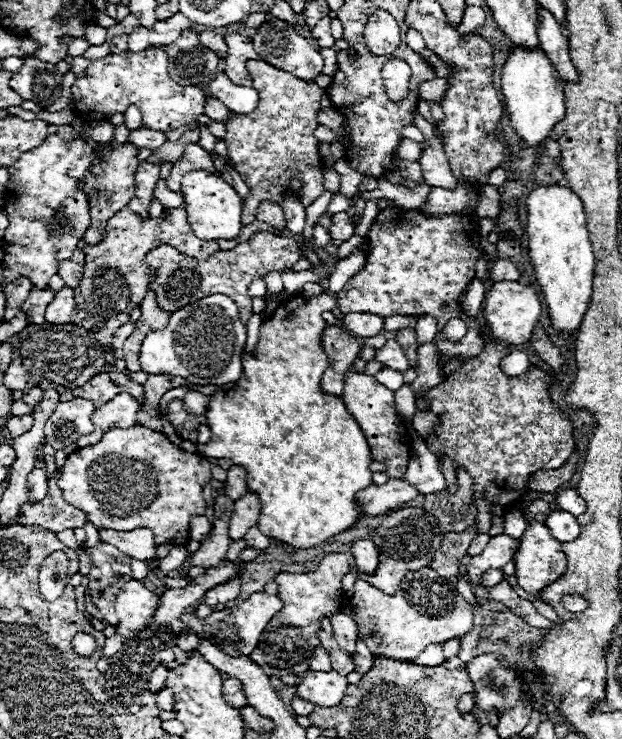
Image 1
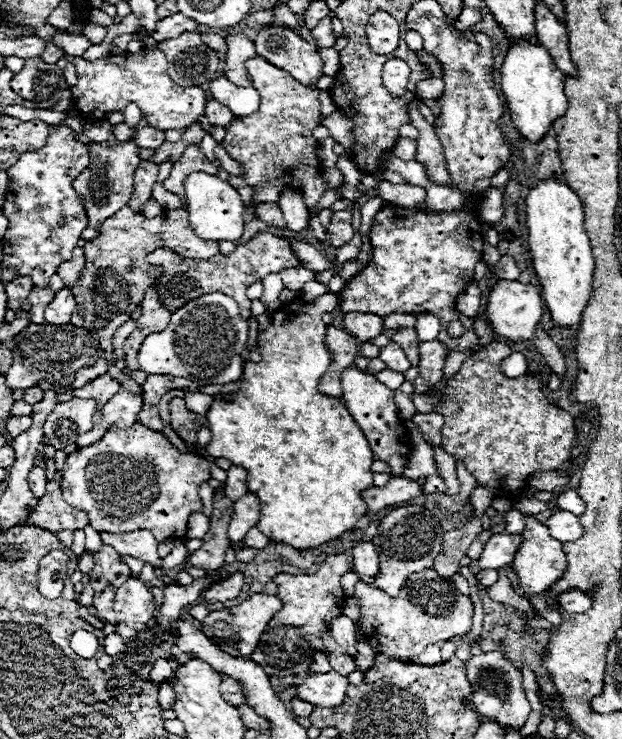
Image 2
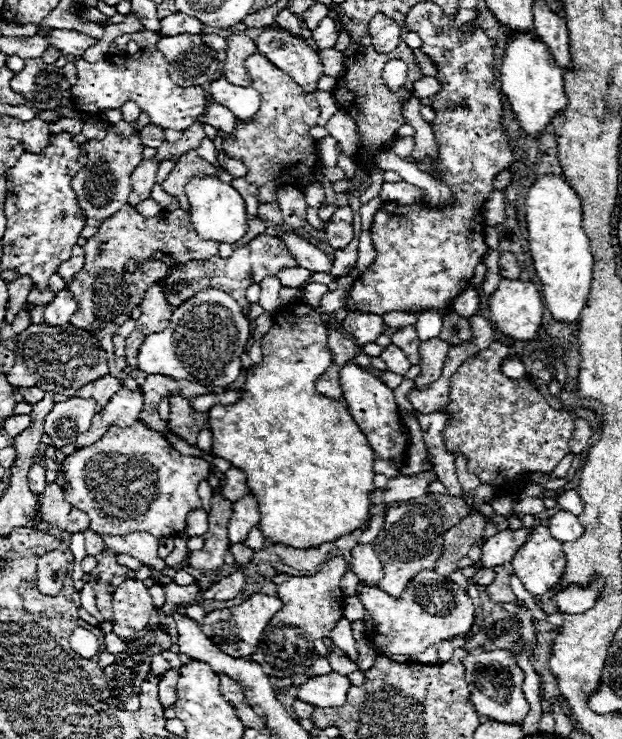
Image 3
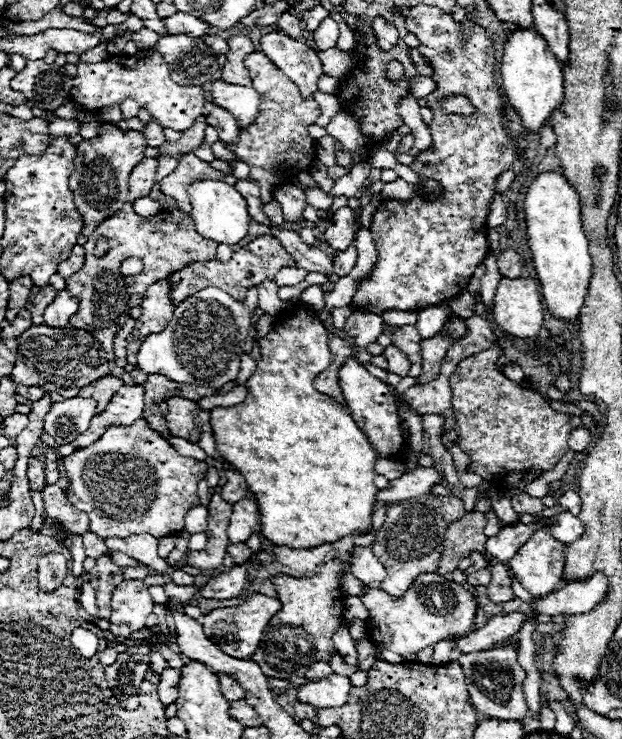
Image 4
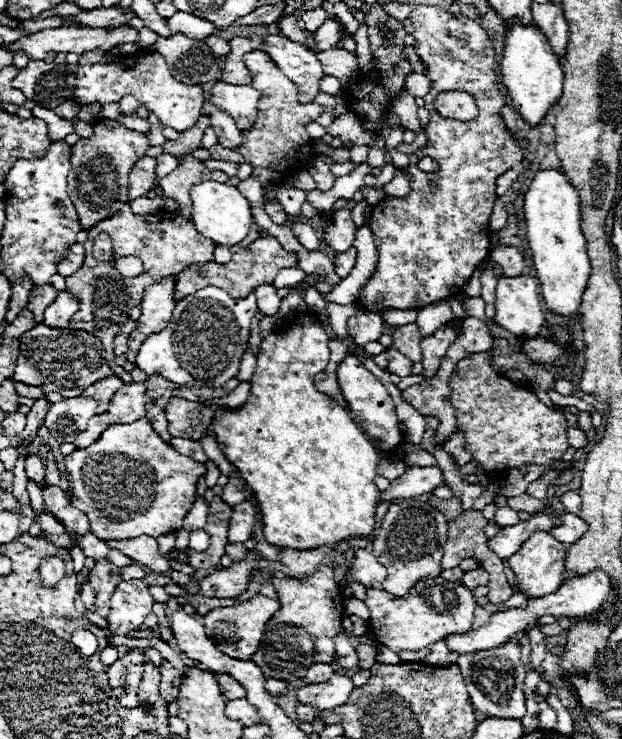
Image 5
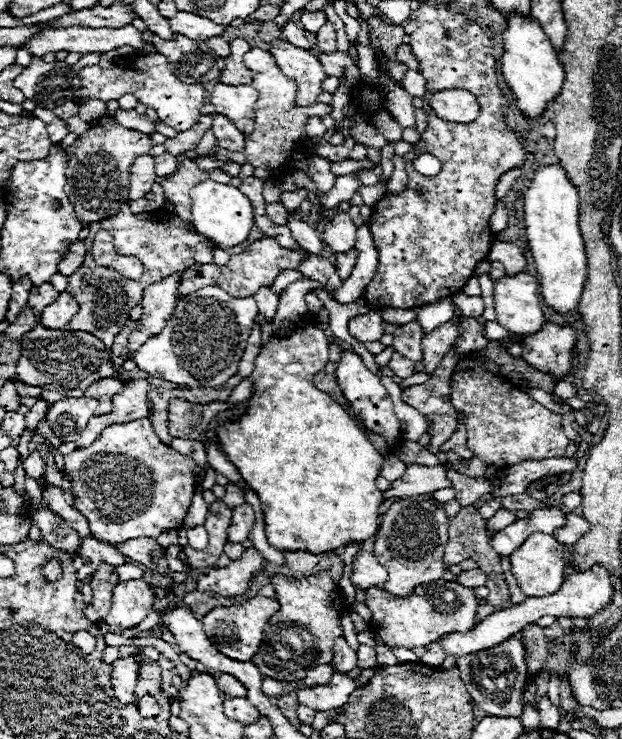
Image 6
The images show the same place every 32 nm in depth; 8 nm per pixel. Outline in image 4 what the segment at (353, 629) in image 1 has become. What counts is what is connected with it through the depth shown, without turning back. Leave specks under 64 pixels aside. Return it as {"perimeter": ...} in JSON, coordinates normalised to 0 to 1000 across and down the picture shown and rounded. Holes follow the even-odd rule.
{"perimeter":[[[556,839],[547,842],[547,850],[537,855],[534,869],[537,869],[540,880],[553,888],[553,893],[556,893],[559,899],[576,899],[576,882],[572,882],[569,863],[566,863],[566,858],[563,858],[563,850],[556,847]]]}

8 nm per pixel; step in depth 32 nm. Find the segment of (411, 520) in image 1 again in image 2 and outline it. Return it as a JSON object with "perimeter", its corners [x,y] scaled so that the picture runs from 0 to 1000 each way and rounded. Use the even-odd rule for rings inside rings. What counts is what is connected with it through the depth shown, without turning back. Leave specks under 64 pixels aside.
{"perimeter":[[[643,685],[627,690],[601,725],[601,739],[611,752],[611,777],[598,785],[598,790],[624,806],[640,806],[656,777],[695,769],[701,750],[711,744],[711,723],[714,717],[707,704],[682,685]]]}

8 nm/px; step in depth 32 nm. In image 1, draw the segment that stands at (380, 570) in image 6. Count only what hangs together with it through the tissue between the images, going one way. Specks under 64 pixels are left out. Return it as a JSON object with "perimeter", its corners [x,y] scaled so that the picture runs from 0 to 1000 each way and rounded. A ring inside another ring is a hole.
{"perimeter":[[[576,728],[566,733],[566,750],[572,755],[572,769],[585,777],[595,777],[608,766],[608,744],[598,728]]]}

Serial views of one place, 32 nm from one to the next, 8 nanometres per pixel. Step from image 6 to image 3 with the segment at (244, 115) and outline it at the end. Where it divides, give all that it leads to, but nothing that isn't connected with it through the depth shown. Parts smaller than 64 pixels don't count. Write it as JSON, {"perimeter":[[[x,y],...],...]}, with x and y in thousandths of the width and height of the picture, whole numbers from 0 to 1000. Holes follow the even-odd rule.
{"perimeter":[[[350,106],[338,114],[341,135],[363,143],[383,162],[402,162],[418,146],[418,127],[399,116],[370,114],[363,106]]]}

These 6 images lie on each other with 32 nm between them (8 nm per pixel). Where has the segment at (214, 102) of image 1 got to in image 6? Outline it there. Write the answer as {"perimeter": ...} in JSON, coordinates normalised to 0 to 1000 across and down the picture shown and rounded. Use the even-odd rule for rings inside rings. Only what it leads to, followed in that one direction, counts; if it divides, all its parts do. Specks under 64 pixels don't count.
{"perimeter":[[[344,152],[341,176],[354,200],[363,200],[373,206],[383,206],[386,200],[392,200],[392,181],[383,179],[383,173],[367,162],[367,157]]]}

